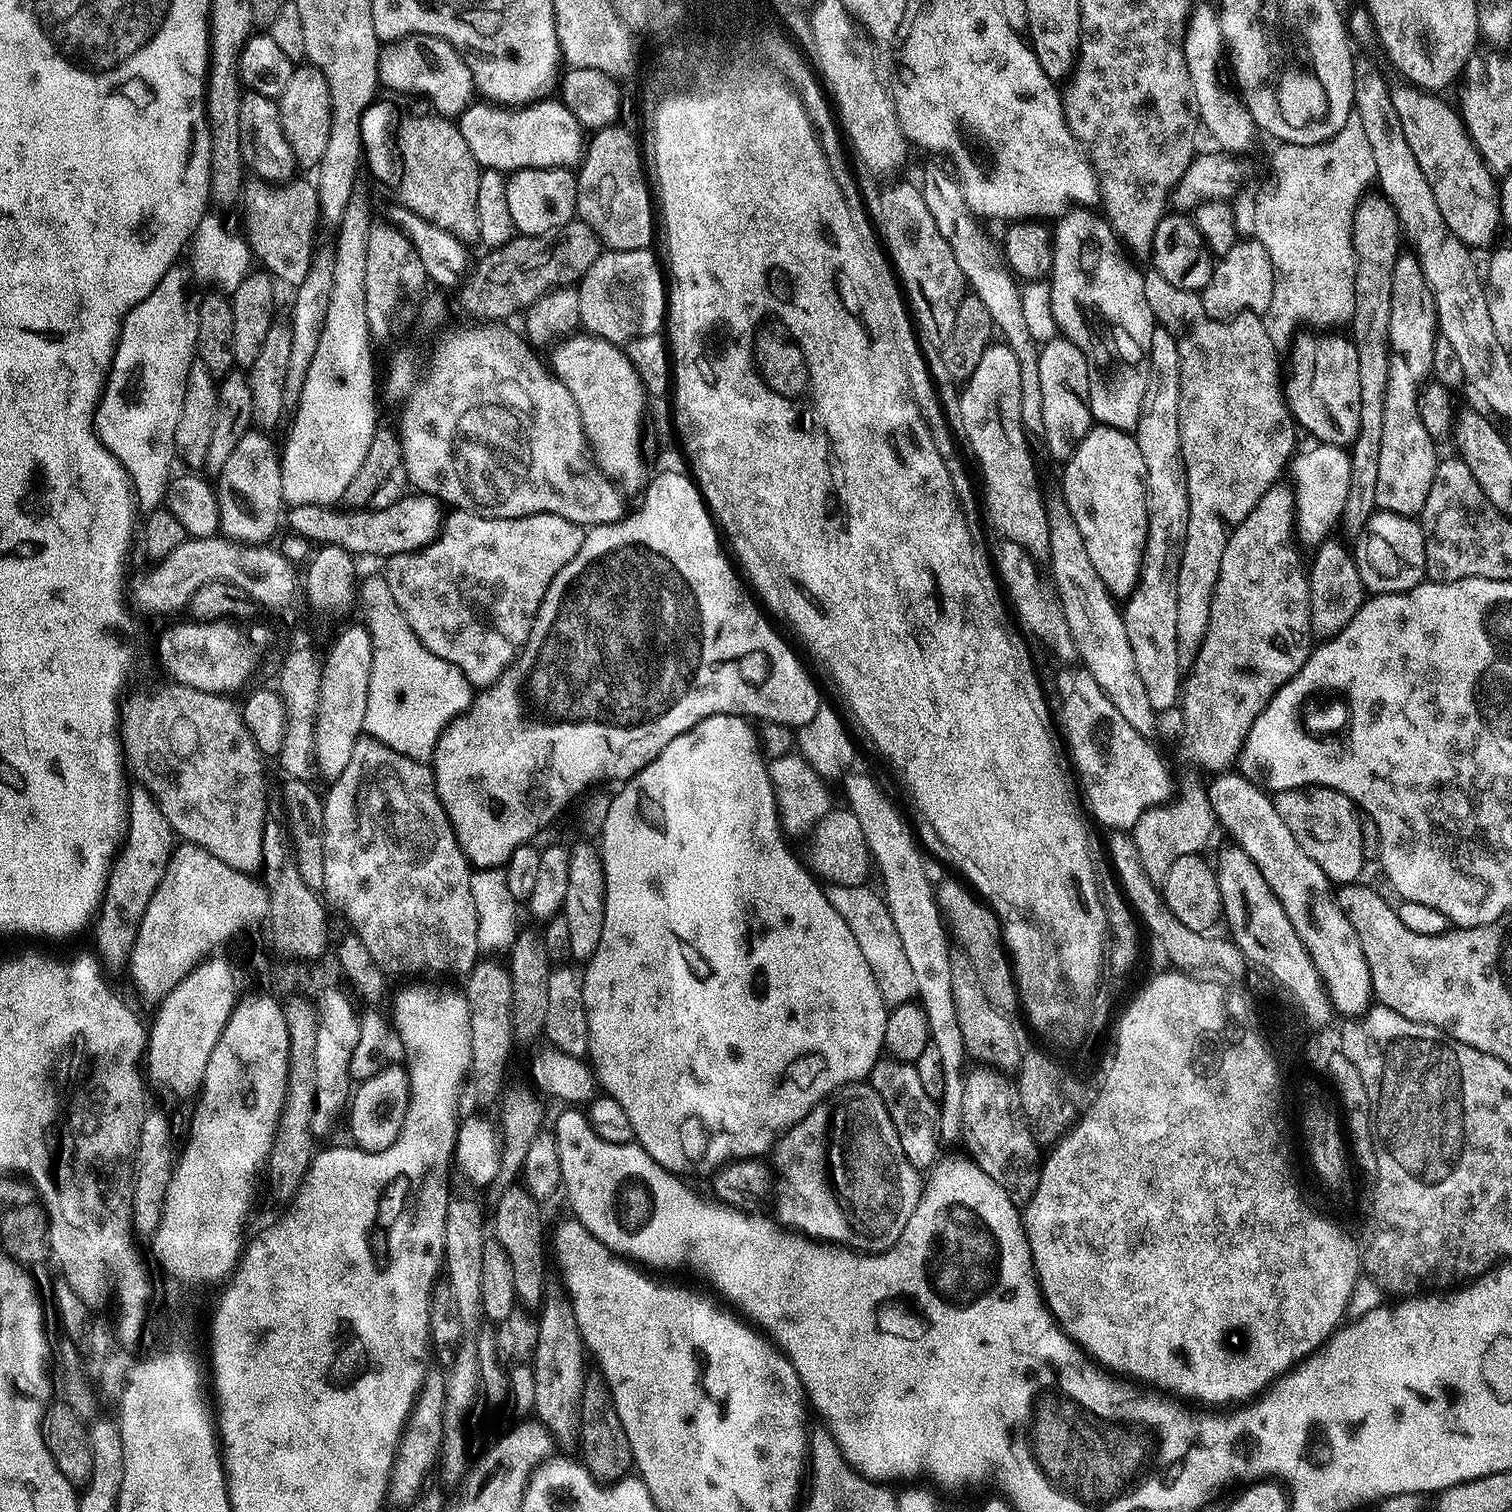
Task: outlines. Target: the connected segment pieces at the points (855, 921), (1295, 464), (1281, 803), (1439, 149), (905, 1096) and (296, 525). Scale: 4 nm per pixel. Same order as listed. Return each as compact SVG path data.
M828 884L826 891L830 906L842 914L846 926L854 934L862 955L870 965L874 974L874 982L878 982L878 994L882 994L884 1003L889 1006L909 1003L916 996L914 969L906 959L906 950L902 950L902 938L898 938L898 930L894 927L894 918L890 918L890 910L884 903L883 895L872 886L842 886Z
M1316 442L1311 446L1313 448L1309 452L1301 451L1291 461L1290 476L1292 472L1291 483L1294 485L1296 498L1294 519L1299 539L1305 545L1308 543L1312 544L1311 546L1318 546L1323 540L1329 539L1331 532L1328 531L1343 517L1346 498L1350 494L1352 457L1347 447L1338 444Z
M1319 786L1291 788L1285 792L1275 793L1274 803L1282 822L1286 822L1286 826L1290 826L1290 834L1294 834L1294 838L1298 842L1298 846L1302 846L1306 858L1314 858L1314 862L1318 862L1322 874L1326 874L1328 881L1339 886L1347 880L1356 882L1361 879L1360 871L1364 868L1364 832L1360 829L1362 816L1352 800L1346 798L1346 794L1333 788Z
M1409 82L1399 83L1393 83L1390 88L1394 110L1402 122L1402 134L1406 134L1406 143L1414 153L1414 158L1418 158L1418 166L1422 166L1422 174L1426 174L1430 190L1434 190L1434 202L1438 202L1438 210L1442 210L1446 226L1450 226L1450 230L1463 244L1475 246L1486 243L1495 234L1496 226L1500 226L1502 222L1500 194L1493 173L1481 158L1480 151L1473 146L1472 138L1464 128L1464 121L1453 105L1451 108L1446 101L1439 100L1435 91L1417 88Z
M882 1058L872 1068L870 1083L878 1094L878 1098L882 1098L882 1102L894 1122L898 1142L902 1142L902 1150L908 1161L917 1170L925 1170L924 1168L928 1167L931 1169L937 1163L937 1161L935 1162L936 1155L939 1154L940 1143L942 1143L942 1137L938 1131L940 1109L937 1101L932 1100L930 1094L926 1094L925 1088L922 1087L915 1063Z
M405 494L394 506L375 510L345 510L340 506L311 504L310 506L289 507L286 524L291 531L311 541L313 545L338 546L351 552L353 557L360 556L397 556L403 552L419 552L432 543L440 534L442 527L441 501L427 494Z

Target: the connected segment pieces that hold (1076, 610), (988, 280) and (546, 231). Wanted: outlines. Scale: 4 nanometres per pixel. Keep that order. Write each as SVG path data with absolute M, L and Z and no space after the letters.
M1072 516L1053 521L1048 546L1047 559L1052 560L1050 578L1056 586L1062 614L1066 614L1066 626L1070 626L1079 663L1085 664L1082 665L1088 675L1098 682L1098 686L1102 686L1104 696L1114 702L1118 714L1122 714L1122 718L1126 718L1138 734L1155 737L1158 714L1150 706L1150 697L1146 694L1146 686L1142 686L1142 678L1138 678L1134 650L1130 650L1130 638L1126 638L1121 609L1102 578L1098 578L1098 570L1094 570L1086 554L1082 534L1078 534L1078 526Z
M928 168L924 172L924 181L919 181L918 187L922 198L926 198L926 206L934 218L934 226L938 226L938 234L942 234L950 250L954 250L958 270L962 270L971 295L982 298L986 310L990 310L995 331L1004 335L1001 336L1003 343L1008 344L1018 358L1018 370L1022 377L1022 426L1024 433L1028 435L1033 453L1040 454L1046 449L1046 426L1042 423L1042 385L1038 374L1040 348L1032 337L1032 328L1028 325L1027 314L1024 313L1024 300L1020 297L1019 288L1021 285L1010 271L997 241L995 244L984 233L984 228L980 225L983 223L970 210L964 191L960 189L959 179L949 176L940 168Z
M520 168L506 182L506 199L521 236L549 236L577 215L576 176L567 168Z

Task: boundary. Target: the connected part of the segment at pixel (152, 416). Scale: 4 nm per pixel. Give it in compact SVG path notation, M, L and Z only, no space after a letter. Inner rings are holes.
M174 266L126 314L126 318L120 327L120 337L116 343L116 353L112 364L108 368L108 381L104 383L104 393L98 397L96 405L96 437L101 444L106 445L118 458L118 462L128 471L128 478L132 482L135 503L141 513L155 512L165 503L169 481L174 476L172 471L172 459L177 459L176 431L178 420L182 418L182 408L186 402L188 380L191 378L192 365L197 363L198 353L198 322L200 313L188 301L188 283L194 280L193 273L181 266Z

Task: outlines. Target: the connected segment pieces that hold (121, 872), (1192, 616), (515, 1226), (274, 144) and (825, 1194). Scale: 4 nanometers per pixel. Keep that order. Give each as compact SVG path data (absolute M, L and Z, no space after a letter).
M133 783L127 789L128 826L120 850L108 871L108 881L104 887L104 899L100 901L98 915L94 920L96 946L105 965L123 969L128 963L134 942L138 936L139 923L150 905L150 898L171 860L174 849L174 833L166 814L158 802L140 784Z
M1154 270L1144 272L1144 285L1146 286L1146 302L1150 306L1150 310L1154 314L1157 325L1166 329L1176 340L1176 349L1178 350L1178 358L1180 359L1180 393L1178 394L1178 430L1180 431L1180 445L1182 446L1182 458L1184 459L1184 469L1186 470L1186 490L1190 498L1190 518L1186 522L1186 542L1182 546L1182 562L1178 566L1178 658L1180 659L1181 669L1191 669L1192 664L1196 661L1198 650L1202 646L1202 642L1206 638L1206 626L1210 622L1210 602L1214 594L1214 586L1218 582L1218 570L1222 566L1222 554L1226 551L1226 542L1228 535L1235 530L1242 521L1246 518L1246 514L1250 514L1254 510L1256 503L1264 497L1266 490L1270 490L1273 484L1277 483L1285 475L1286 469L1282 467L1282 460L1278 462L1268 462L1268 456L1254 456L1254 452L1236 452L1234 450L1234 442L1236 436L1228 436L1228 434L1236 434L1238 426L1230 426L1232 430L1226 430L1226 422L1236 422L1246 418L1246 414L1252 418L1252 410L1254 410L1254 402L1286 402L1278 400L1282 393L1282 378L1276 374L1276 356L1278 350L1274 346L1274 342L1270 342L1269 335L1266 334L1266 329L1263 326L1261 317L1255 312L1243 312L1234 317L1232 320L1212 320L1206 313L1200 301L1200 296L1194 292L1186 290L1178 290L1178 286L1170 286L1170 282L1166 282L1166 278L1162 278L1162 274L1158 274Z
M521 1187L508 1188L500 1196L496 1204L496 1236L495 1243L506 1250L506 1258L510 1258L510 1266L514 1270L514 1290L516 1299L522 1305L539 1309L544 1298L544 1220L540 1217L541 1205L529 1196Z
M248 92L241 95L240 109L238 110L238 137L239 155L243 163L263 183L273 186L284 186L298 171L296 154L282 128L282 114L280 105L273 97L263 96L260 93Z
M848 1087L841 1088L839 1092L832 1093L828 1099L816 1104L810 1110L810 1114L806 1114L806 1118L799 1120L777 1140L770 1156L770 1164L774 1169L774 1194L776 1190L775 1219L780 1219L785 1224L785 1229L803 1234L816 1242L827 1242L829 1245L843 1246L848 1250L859 1250L864 1254L882 1254L896 1243L884 1240L880 1232L868 1232L868 1228L860 1224L860 1216L852 1212L852 1204L848 1204L848 1200L840 1196L840 1184L836 1184L836 1164L832 1164L832 1150L828 1158L830 1162L826 1164L830 1166L828 1184L818 1182L818 1158L822 1158L822 1150L826 1148L822 1138L836 1140L836 1112L840 1112L844 1096L848 1096Z

